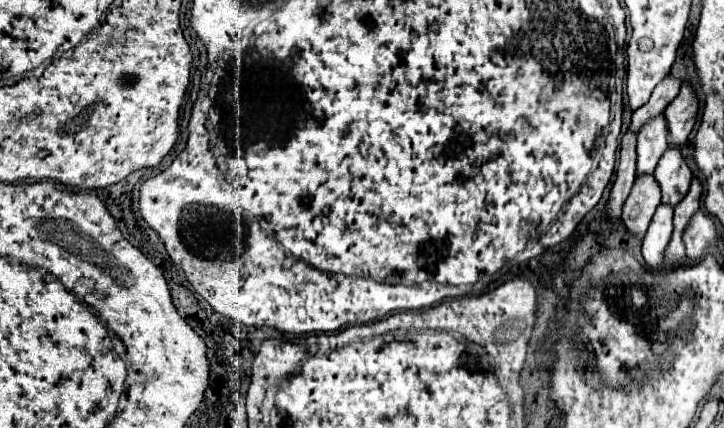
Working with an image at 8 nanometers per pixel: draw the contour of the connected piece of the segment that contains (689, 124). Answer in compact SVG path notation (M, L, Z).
M686 81L680 87L678 97L664 111L668 119L668 129L670 129L670 143L676 143L676 145L686 143L696 123L696 111L698 111L698 97L694 95L692 85Z

